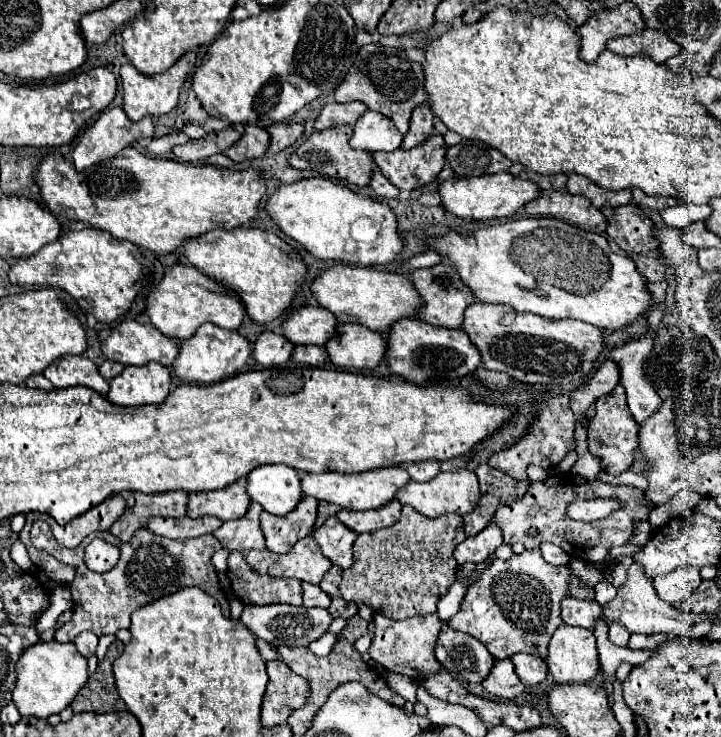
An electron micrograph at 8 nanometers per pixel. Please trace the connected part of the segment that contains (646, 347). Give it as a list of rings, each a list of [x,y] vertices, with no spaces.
[[[663,302],[647,316],[651,331],[648,332],[646,336],[637,339],[637,341],[629,341],[629,343],[625,343],[625,345],[621,345],[621,347],[615,347],[615,349],[611,349],[611,351],[607,353],[607,359],[613,361],[613,363],[617,363],[619,371],[621,371],[621,385],[625,387],[625,393],[627,393],[627,405],[629,405],[629,411],[631,411],[631,415],[635,417],[637,423],[643,423],[643,421],[645,421],[649,415],[653,415],[653,413],[659,409],[659,405],[663,403],[661,397],[657,395],[657,391],[651,387],[651,383],[649,383],[649,381],[645,379],[645,375],[643,375],[643,359],[649,355],[649,351],[651,351],[651,347],[653,347],[654,338],[657,336],[659,325],[664,316],[664,308],[665,303]]]

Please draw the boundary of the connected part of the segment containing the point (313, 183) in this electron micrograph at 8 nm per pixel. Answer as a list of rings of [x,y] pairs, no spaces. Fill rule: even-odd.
[[[323,177],[281,185],[269,197],[265,209],[287,237],[301,243],[317,259],[333,259],[351,265],[385,265],[403,249],[395,215],[385,203],[355,195],[347,187]]]

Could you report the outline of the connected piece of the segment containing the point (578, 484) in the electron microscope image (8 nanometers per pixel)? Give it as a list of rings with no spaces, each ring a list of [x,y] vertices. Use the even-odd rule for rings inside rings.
[[[563,473],[563,475],[551,475],[545,481],[531,483],[529,491],[521,501],[515,501],[511,505],[499,507],[495,513],[495,525],[503,531],[505,543],[521,543],[525,549],[539,549],[541,541],[551,541],[559,545],[566,553],[588,563],[599,563],[605,561],[611,547],[625,545],[631,537],[633,521],[647,521],[651,508],[645,504],[643,491],[627,485],[609,485],[603,481],[587,481],[579,475]],[[599,495],[619,495],[623,501],[623,509],[613,511],[609,517],[599,521],[575,521],[567,515],[569,503],[577,499],[593,499]],[[529,527],[539,529],[539,535],[530,537],[527,535]]]

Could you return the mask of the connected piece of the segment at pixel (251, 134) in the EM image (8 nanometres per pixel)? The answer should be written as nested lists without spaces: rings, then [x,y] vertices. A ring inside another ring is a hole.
[[[245,125],[245,135],[225,151],[225,155],[229,159],[233,159],[235,163],[247,161],[247,159],[255,159],[255,157],[263,157],[265,151],[269,149],[269,133],[257,125]]]

